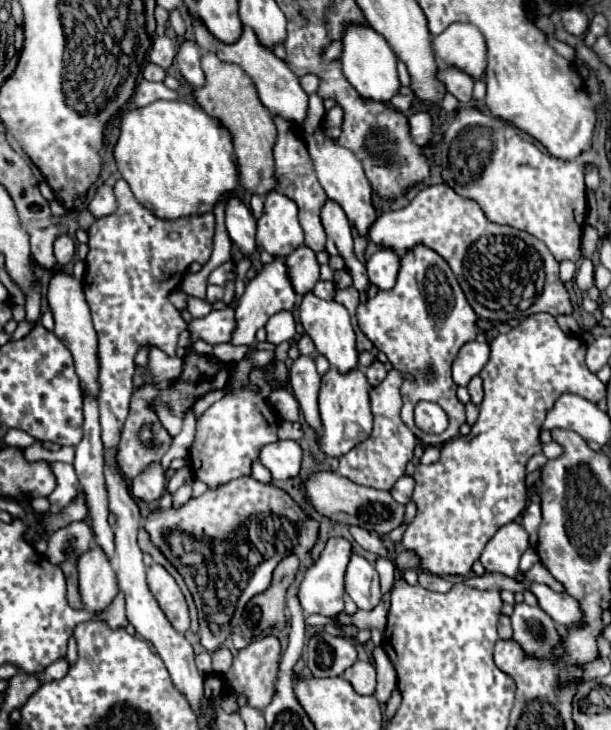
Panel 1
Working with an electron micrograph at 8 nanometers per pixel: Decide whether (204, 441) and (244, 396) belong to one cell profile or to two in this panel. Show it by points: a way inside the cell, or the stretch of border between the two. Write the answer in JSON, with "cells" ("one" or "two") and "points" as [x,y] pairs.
{"cells":"one","points":[[203,427],[216,422],[230,405]]}

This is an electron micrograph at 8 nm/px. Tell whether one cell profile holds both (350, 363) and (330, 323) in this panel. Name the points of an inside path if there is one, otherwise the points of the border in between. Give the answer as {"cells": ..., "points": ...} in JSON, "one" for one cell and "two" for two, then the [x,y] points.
{"cells":"one","points":[[341,357]]}

